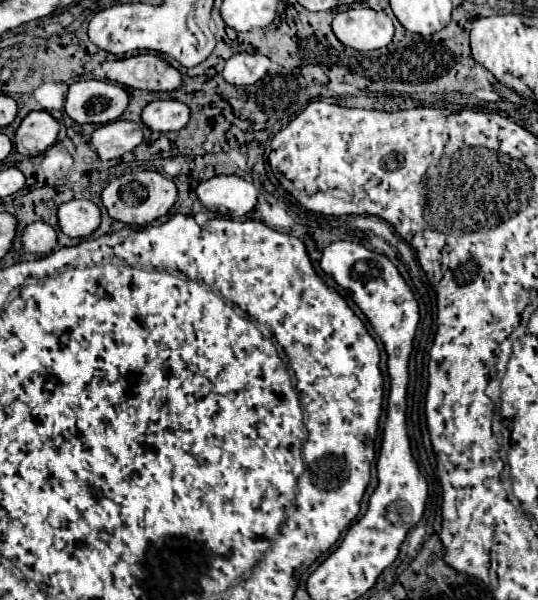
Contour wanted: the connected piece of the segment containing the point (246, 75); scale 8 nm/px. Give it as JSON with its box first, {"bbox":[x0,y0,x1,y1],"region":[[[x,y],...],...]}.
{"bbox":[222,53,270,85],"region":[[[236,53],[226,61],[222,77],[232,85],[252,85],[268,73],[270,59],[260,53]]]}

